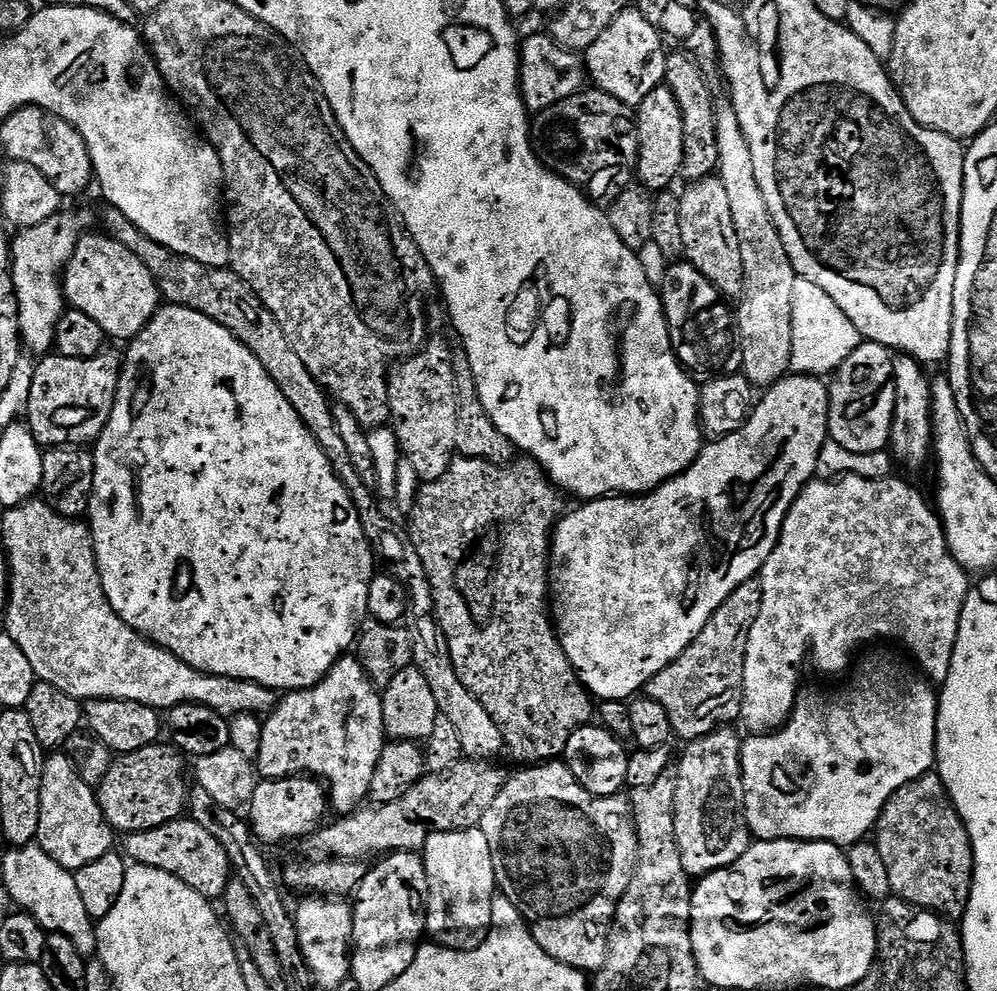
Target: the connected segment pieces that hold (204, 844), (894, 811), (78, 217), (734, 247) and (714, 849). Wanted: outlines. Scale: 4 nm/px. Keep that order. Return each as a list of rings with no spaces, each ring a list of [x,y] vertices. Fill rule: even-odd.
[[[191,818],[171,820],[169,824],[163,824],[154,830],[130,832],[123,840],[123,855],[133,865],[141,864],[147,868],[157,868],[166,874],[174,874],[174,878],[186,882],[186,886],[205,896],[209,902],[219,901],[228,881],[233,879],[232,863],[222,842],[218,842],[214,834],[208,833]]]
[[[927,772],[902,786],[888,799],[874,829],[874,843],[886,862],[886,870],[890,870],[893,897],[943,916],[949,922],[963,921],[972,889],[972,843],[939,774]]]
[[[64,210],[38,226],[19,229],[11,237],[12,281],[18,298],[20,338],[29,353],[48,354],[53,351],[56,327],[66,311],[62,283],[64,267],[70,262],[80,237],[85,235],[87,224],[86,213]]]
[[[713,174],[707,176],[705,180],[698,180],[687,185],[688,189],[685,190],[684,196],[679,197],[680,213],[682,214],[682,246],[684,247],[684,256],[687,263],[694,265],[704,277],[708,279],[715,288],[720,291],[721,297],[732,299],[732,302],[739,301],[740,297],[744,294],[744,263],[742,262],[742,249],[738,247],[738,230],[734,230],[734,218],[730,218],[730,201],[726,195],[726,186],[722,186],[719,175]]]
[[[725,726],[716,728],[710,734],[706,734],[697,740],[689,740],[683,745],[684,753],[679,753],[678,763],[674,768],[676,777],[676,797],[674,798],[674,830],[676,831],[676,841],[678,842],[678,850],[682,854],[682,866],[692,878],[703,878],[710,872],[716,872],[720,868],[729,868],[738,858],[742,858],[742,854],[750,846],[750,833],[748,831],[748,823],[744,817],[744,787],[742,786],[742,766],[740,765],[740,745],[742,736],[735,732],[735,727]]]

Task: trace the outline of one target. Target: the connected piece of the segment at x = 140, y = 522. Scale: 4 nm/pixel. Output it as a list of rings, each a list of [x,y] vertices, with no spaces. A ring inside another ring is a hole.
[[[168,304],[161,307],[150,323],[130,341],[127,348],[128,356],[126,352],[122,360],[120,388],[116,392],[114,410],[110,414],[104,432],[94,441],[94,455],[96,457],[94,462],[94,490],[86,517],[87,523],[92,529],[92,548],[96,552],[96,565],[102,582],[102,590],[106,594],[110,606],[118,614],[118,618],[122,618],[122,622],[126,622],[126,626],[130,626],[137,634],[151,640],[159,648],[165,648],[167,652],[174,654],[194,670],[205,672],[207,676],[225,676],[235,680],[249,680],[273,690],[284,688],[285,693],[302,688],[313,688],[338,663],[341,656],[345,655],[357,643],[358,637],[369,619],[368,595],[370,594],[370,582],[374,575],[374,569],[372,569],[374,552],[373,549],[369,548],[368,540],[364,537],[362,522],[358,518],[358,510],[354,506],[350,494],[342,486],[338,477],[332,473],[332,467],[326,458],[326,454],[318,446],[318,442],[312,437],[310,430],[306,430],[302,418],[298,418],[298,414],[294,414],[294,406],[290,406],[290,402],[286,402],[286,394],[282,394],[282,390],[278,390],[278,386],[274,386],[274,378],[270,378],[270,374],[266,374],[262,362],[258,362],[258,358],[254,358],[254,354],[250,354],[250,350],[246,350],[246,346],[242,346],[242,342],[238,342],[238,338],[234,338],[234,334],[230,334],[230,330],[226,330],[218,322],[206,318],[206,314],[198,314],[194,310],[183,308],[177,304]]]

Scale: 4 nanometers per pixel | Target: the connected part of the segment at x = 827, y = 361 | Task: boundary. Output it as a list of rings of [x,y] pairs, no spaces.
[[[797,278],[794,282],[794,314],[792,315],[794,338],[792,339],[792,366],[791,371],[801,376],[827,377],[835,373],[836,369],[858,350],[862,343],[860,332],[842,314],[842,309],[822,290],[814,286],[814,282]]]

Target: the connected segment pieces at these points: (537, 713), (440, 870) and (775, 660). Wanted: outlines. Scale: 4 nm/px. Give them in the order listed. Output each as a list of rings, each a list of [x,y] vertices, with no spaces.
[[[460,456],[453,459],[452,465],[446,470],[446,474],[442,474],[442,478],[429,480],[419,489],[416,504],[407,517],[406,532],[426,570],[426,578],[432,591],[434,615],[448,639],[454,670],[458,672],[458,678],[462,678],[462,686],[466,686],[466,690],[470,690],[470,694],[474,694],[474,698],[478,698],[478,702],[486,706],[490,718],[494,718],[498,730],[502,730],[507,751],[509,753],[512,751],[513,758],[521,760],[519,763],[524,766],[546,764],[563,757],[566,742],[570,742],[570,734],[574,734],[574,730],[578,730],[585,724],[593,723],[594,720],[592,717],[593,697],[580,683],[579,675],[572,669],[572,663],[566,658],[550,615],[548,562],[552,530],[556,526],[557,519],[566,512],[563,499],[565,500],[565,497],[548,479],[544,469],[531,458],[517,458],[511,464],[491,464],[485,460],[471,460],[469,456]]]
[[[479,826],[457,832],[436,832],[424,841],[422,859],[428,883],[426,932],[441,948],[469,952],[492,929],[492,900],[498,895],[494,862],[490,858],[492,847]]]
[[[842,475],[839,478],[822,480],[813,479],[798,494],[792,508],[786,514],[786,522],[780,531],[778,542],[766,558],[764,567],[758,573],[760,589],[762,590],[762,610],[758,610],[758,618],[754,618],[754,626],[750,626],[750,638],[746,638],[746,666],[744,667],[744,681],[742,682],[742,706],[740,707],[740,720],[752,734],[767,734],[783,728],[792,715],[792,708],[796,705],[796,697],[802,691],[800,685],[800,667],[812,648],[812,660],[820,672],[828,676],[836,676],[848,668],[852,655],[863,644],[872,644],[876,639],[901,640],[904,648],[920,663],[919,671],[933,685],[943,686],[946,674],[950,674],[950,662],[954,658],[954,642],[958,638],[958,626],[962,618],[964,603],[967,602],[970,589],[968,589],[969,573],[952,556],[948,548],[948,539],[944,533],[944,526],[940,523],[939,515],[934,511],[933,505],[924,501],[920,492],[915,492],[904,480],[868,479],[858,475]]]

